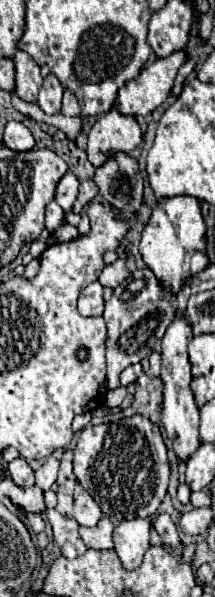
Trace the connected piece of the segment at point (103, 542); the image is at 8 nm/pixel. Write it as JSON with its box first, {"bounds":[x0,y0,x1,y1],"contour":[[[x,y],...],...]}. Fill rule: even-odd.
{"bounds":[81,516,113,550],"contour":[[[103,516],[99,520],[99,524],[95,528],[81,528],[81,538],[87,544],[87,548],[95,548],[95,550],[111,550],[113,548],[113,522]]]}

